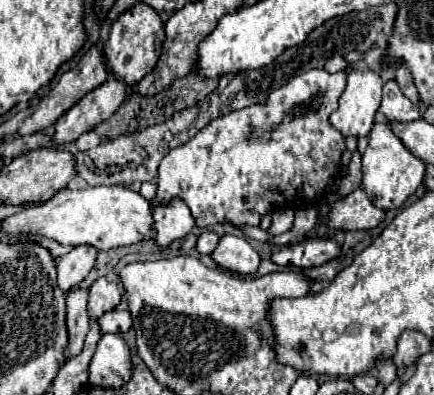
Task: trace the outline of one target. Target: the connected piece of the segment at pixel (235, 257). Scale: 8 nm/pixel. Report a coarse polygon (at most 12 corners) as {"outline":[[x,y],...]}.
{"outline":[[223,235],[211,257],[219,267],[253,275],[261,261],[249,241]]}

